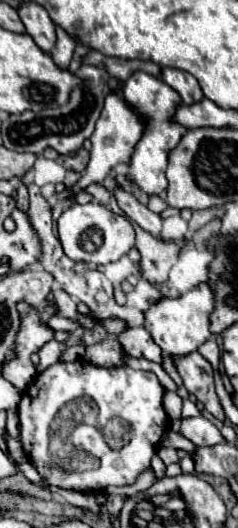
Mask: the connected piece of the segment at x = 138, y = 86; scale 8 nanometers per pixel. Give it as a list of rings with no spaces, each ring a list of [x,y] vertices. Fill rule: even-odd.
[[[143,71],[133,73],[133,77],[129,77],[125,81],[121,93],[123,93],[123,99],[129,103],[129,107],[141,117],[141,123],[145,127],[141,139],[137,141],[137,145],[133,149],[129,163],[127,163],[127,179],[133,181],[149,197],[159,195],[161,191],[167,189],[165,169],[169,163],[169,151],[173,151],[179,145],[181,137],[187,133],[187,129],[183,125],[173,121],[173,117],[183,101],[175,89],[171,89],[159,77],[153,77]]]

